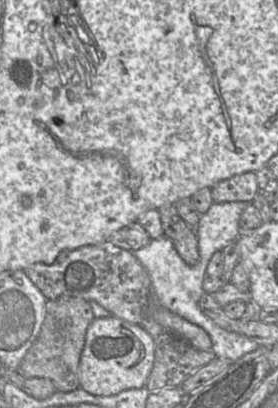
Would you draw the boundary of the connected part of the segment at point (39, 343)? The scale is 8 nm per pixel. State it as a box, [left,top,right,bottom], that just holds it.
[17,297,95,391]

